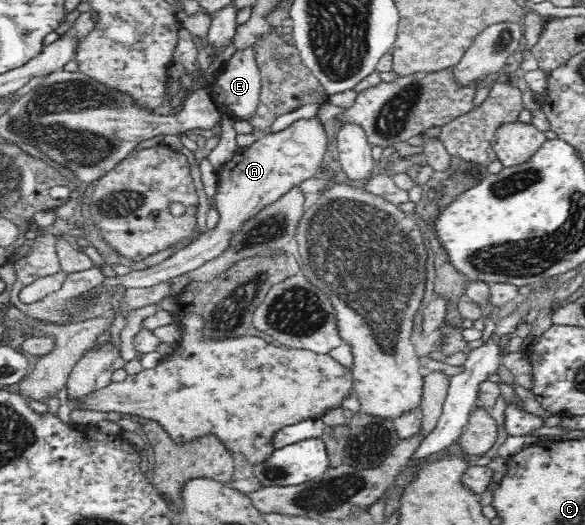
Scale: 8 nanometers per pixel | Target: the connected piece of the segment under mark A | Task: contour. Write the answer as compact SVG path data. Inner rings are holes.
M316 116L313 119L299 119L276 133L258 135L258 140L249 147L237 151L231 161L224 163L216 170L218 185L215 204L220 216L216 227L202 233L196 241L175 252L157 266L133 270L126 275L117 275L117 277L105 277L105 283L101 287L91 289L77 302L92 299L95 295L109 291L119 284L125 288L151 287L151 285L189 273L217 258L229 247L231 235L239 232L245 221L258 215L262 208L272 205L275 200L279 200L283 195L298 187L300 183L314 177L323 163L325 151L327 151L327 135Z

